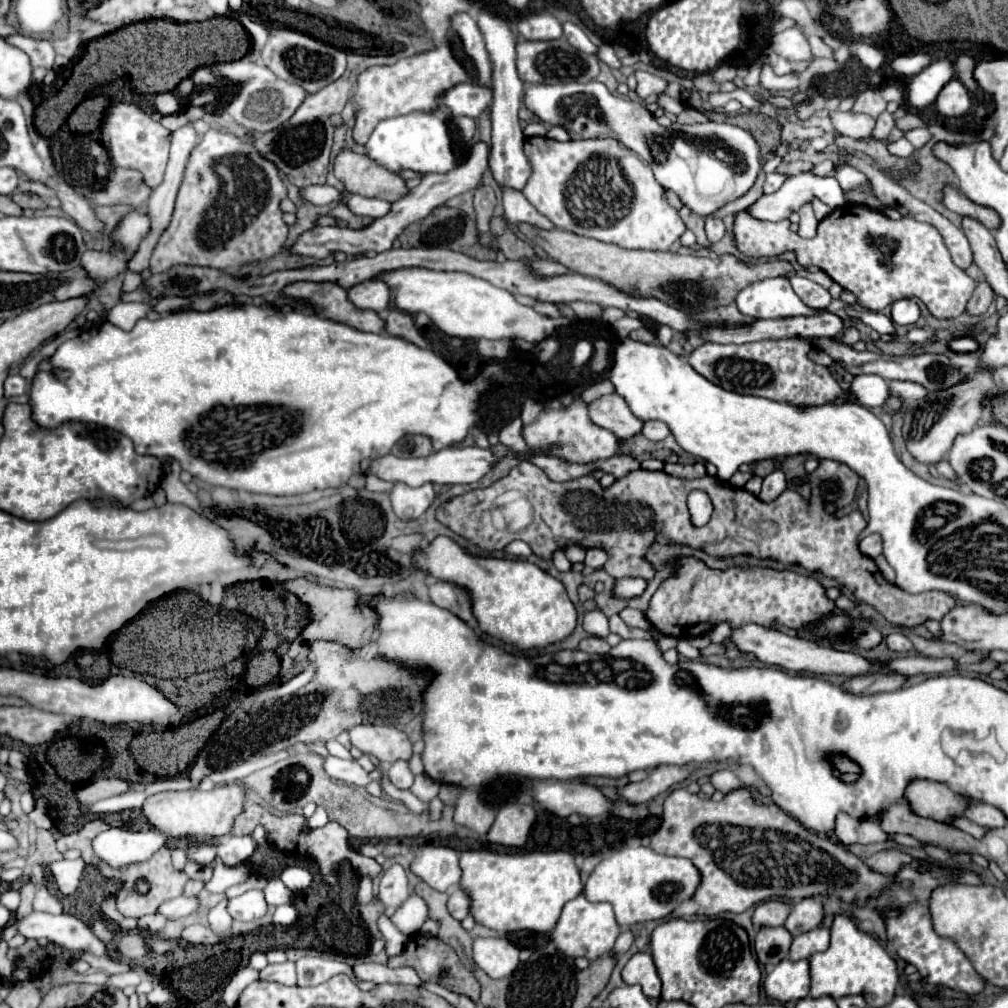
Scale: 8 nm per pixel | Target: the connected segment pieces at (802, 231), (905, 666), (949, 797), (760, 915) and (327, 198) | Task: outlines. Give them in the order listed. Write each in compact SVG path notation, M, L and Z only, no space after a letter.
M807 204L807 208L801 208L799 210L799 216L801 216L801 220L799 220L797 234L801 238L813 238L815 232L817 232L817 218L813 214L813 208Z
M907 656L907 658L895 658L887 662L889 670L895 670L905 676L917 676L917 674L949 674L953 672L953 660L951 658L925 658L925 656Z
M915 780L907 788L907 802L919 816L931 816L933 820L951 822L955 816L963 814L963 808L971 804L967 798L951 792L945 784L935 784L927 780Z
M767 900L755 908L753 924L755 928L761 926L783 926L785 918L791 912L791 904L783 900Z
M311 185L310 186L310 203L315 206L327 205L332 202L339 204L347 204L347 200L343 198L343 192L339 192L337 188L328 185Z

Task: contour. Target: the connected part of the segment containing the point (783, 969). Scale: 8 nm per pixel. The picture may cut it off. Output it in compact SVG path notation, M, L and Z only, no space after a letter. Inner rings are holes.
M781 960L765 978L763 984L769 998L779 1002L801 1000L809 996L809 960Z

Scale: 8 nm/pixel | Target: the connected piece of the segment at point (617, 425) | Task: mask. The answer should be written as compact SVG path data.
M609 394L589 404L589 418L593 424L611 430L617 438L629 440L641 432L643 422L633 416L625 400L619 394Z

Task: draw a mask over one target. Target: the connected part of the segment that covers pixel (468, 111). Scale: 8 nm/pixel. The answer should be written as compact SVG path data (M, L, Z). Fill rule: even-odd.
M465 82L443 92L439 96L439 104L445 106L451 116L477 118L485 108L491 106L491 92L487 92L487 88L479 88L479 84Z

